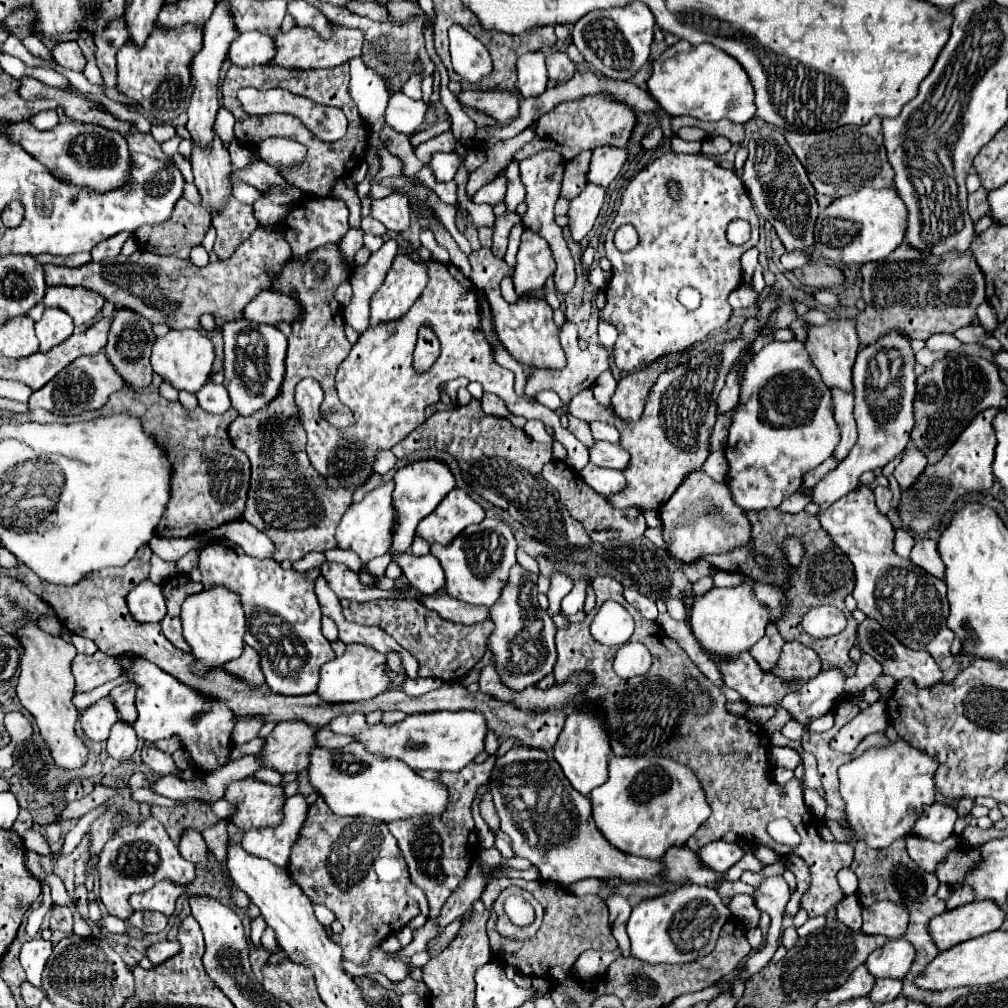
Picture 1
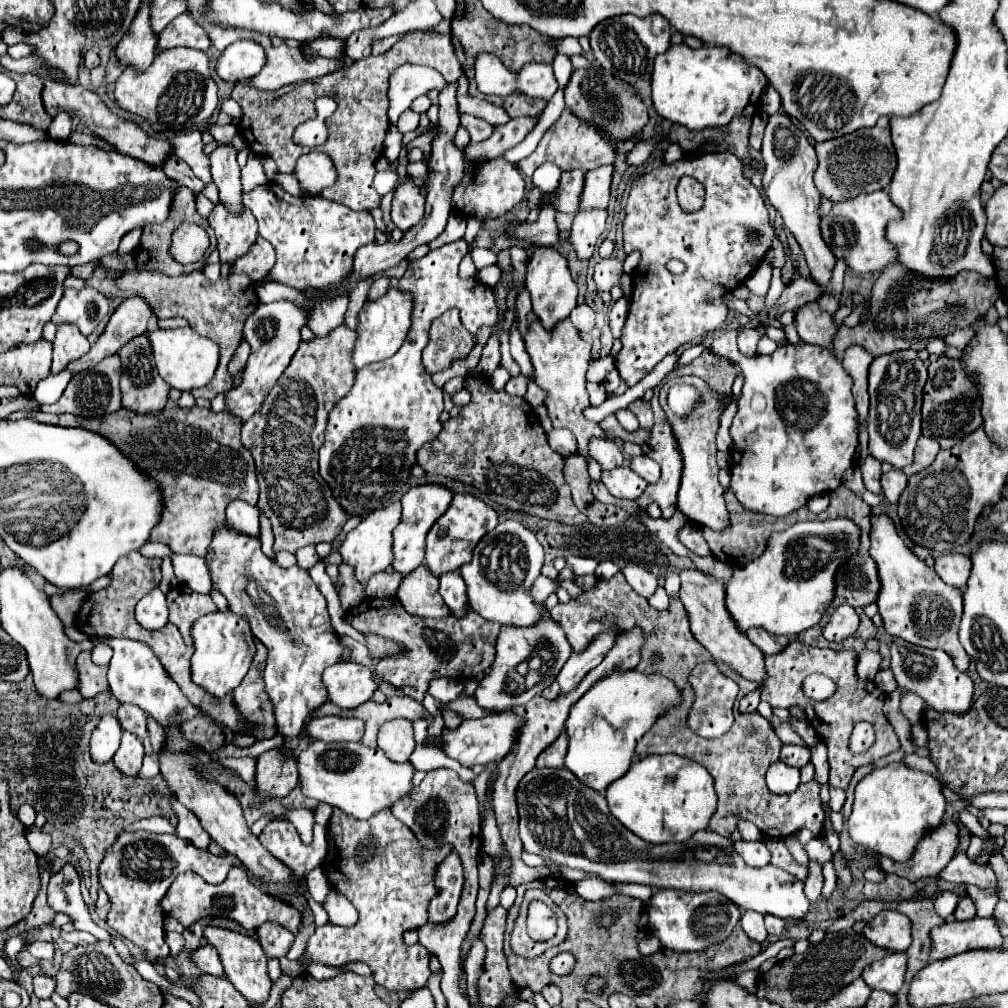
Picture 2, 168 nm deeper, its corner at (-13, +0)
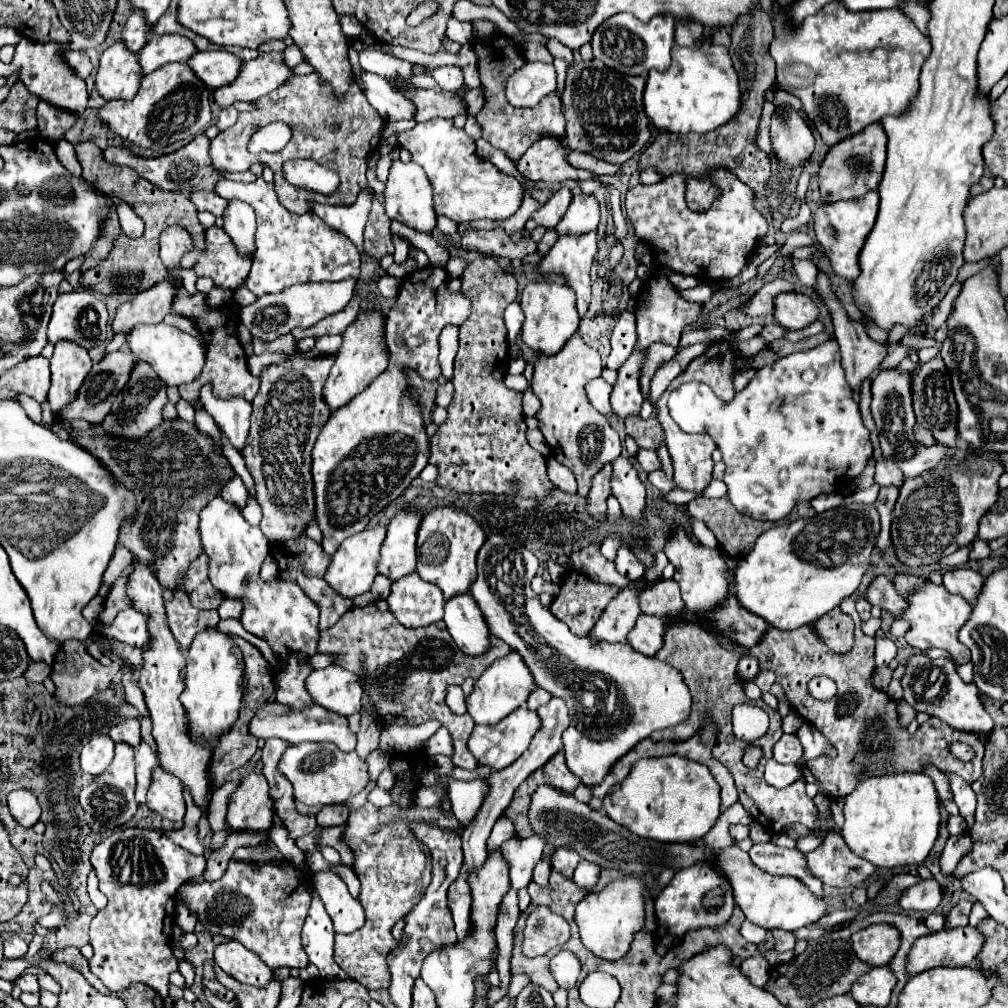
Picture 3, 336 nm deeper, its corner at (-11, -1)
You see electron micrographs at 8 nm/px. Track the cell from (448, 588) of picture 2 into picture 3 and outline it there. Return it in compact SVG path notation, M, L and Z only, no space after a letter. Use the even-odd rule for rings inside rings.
M470 594L446 602L444 622L456 646L466 656L482 656L490 650L488 624Z

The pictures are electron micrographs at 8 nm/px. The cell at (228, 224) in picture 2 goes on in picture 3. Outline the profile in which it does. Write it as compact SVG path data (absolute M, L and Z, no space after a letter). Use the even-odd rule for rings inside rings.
M214 226L206 230L206 250L198 256L194 272L198 276L210 276L218 288L238 290L250 272L250 264L250 260L238 260L234 256L230 238L220 226Z

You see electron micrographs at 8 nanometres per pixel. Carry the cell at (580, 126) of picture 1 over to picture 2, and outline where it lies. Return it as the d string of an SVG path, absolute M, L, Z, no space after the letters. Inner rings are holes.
M564 109L562 115L552 123L552 127L544 133L542 141L538 143L536 151L532 155L528 155L526 159L518 161L518 169L520 173L524 173L526 177L532 177L532 173L546 161L558 165L562 171L572 171L572 169L582 169L582 171L590 171L596 169L604 163L612 163L616 159L616 143L612 139L608 139L596 125L592 125L586 119L580 119L578 115L574 115L570 109Z

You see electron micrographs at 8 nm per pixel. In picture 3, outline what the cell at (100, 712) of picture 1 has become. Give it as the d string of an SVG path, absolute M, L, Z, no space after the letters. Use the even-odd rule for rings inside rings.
M94 736L82 748L82 754L80 754L82 772L98 776L108 768L112 758L114 758L114 742L110 740L110 736Z

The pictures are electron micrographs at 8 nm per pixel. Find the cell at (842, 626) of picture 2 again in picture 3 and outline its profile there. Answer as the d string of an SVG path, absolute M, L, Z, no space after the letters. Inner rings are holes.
M852 598L842 600L840 604L844 614L852 617L854 630L854 646L846 654L836 654L830 650L814 632L812 626L798 628L794 632L782 632L778 628L768 626L762 640L750 650L760 660L760 670L774 670L778 674L778 682L786 690L786 698L792 708L810 724L814 724L838 750L836 758L816 758L804 766L806 782L818 786L820 794L826 798L844 798L858 784L858 776L868 772L870 776L898 774L898 772L922 772L924 766L932 764L940 772L950 772L962 776L968 784L976 782L982 776L982 758L984 758L984 742L976 736L966 736L964 732L954 732L948 724L942 724L938 718L930 718L926 724L914 734L908 734L904 726L898 722L896 700L892 700L886 692L876 690L872 686L874 674L874 638L866 636L861 630L861 618ZM814 676L826 676L836 682L836 696L830 700L816 700L808 692L808 682ZM952 742L964 742L976 750L976 758L972 762L960 762L950 754Z

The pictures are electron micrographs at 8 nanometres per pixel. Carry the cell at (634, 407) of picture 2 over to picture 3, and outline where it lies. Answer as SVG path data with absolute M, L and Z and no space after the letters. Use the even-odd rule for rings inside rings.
M630 416L630 420L626 420L626 434L644 450L658 450L664 444L662 426L654 418L642 420L640 416Z

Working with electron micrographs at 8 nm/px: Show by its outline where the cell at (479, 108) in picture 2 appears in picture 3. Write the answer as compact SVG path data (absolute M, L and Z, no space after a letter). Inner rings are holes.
M428 74L422 76L412 76L408 80L408 86L400 86L398 82L392 84L408 102L414 104L414 120L416 122L426 122L430 118L454 118L456 114L466 114L466 106L462 98L456 98L456 92L442 92L436 84L434 78Z

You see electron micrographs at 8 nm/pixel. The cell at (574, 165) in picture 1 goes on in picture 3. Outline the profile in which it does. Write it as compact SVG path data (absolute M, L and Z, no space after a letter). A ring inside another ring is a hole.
M568 188L558 190L546 204L542 204L532 218L526 222L526 230L532 232L536 226L544 226L544 228L554 228L554 224L558 224L558 220L562 220L562 216L566 214L566 208L572 200L572 192Z

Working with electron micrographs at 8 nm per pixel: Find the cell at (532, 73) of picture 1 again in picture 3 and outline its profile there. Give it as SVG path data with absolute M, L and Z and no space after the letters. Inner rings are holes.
M526 62L506 84L508 102L514 108L534 108L540 98L556 90L554 64Z

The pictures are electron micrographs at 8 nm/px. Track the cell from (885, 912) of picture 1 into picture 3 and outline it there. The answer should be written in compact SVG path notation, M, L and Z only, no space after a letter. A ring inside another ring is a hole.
M874 924L850 936L856 956L868 966L886 966L898 950L898 930L890 924Z

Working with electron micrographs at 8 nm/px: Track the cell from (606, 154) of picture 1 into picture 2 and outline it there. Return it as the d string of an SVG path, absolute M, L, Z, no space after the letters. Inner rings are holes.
M602 165L602 167L592 169L592 171L586 173L586 183L584 183L580 209L588 209L588 207L606 209L608 207L612 173L614 173L614 165Z

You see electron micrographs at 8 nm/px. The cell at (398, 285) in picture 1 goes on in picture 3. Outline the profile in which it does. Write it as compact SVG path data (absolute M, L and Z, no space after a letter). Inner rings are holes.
M370 308L368 312L358 314L356 322L352 322L346 328L346 332L342 336L344 342L336 352L334 366L330 370L330 376L328 376L328 380L324 384L324 392L322 392L324 402L330 408L330 412L346 406L358 392L366 390L370 386L370 382L376 380L378 374L388 366L388 350L386 350L384 338L382 338L384 324L386 324L384 316L378 310Z

